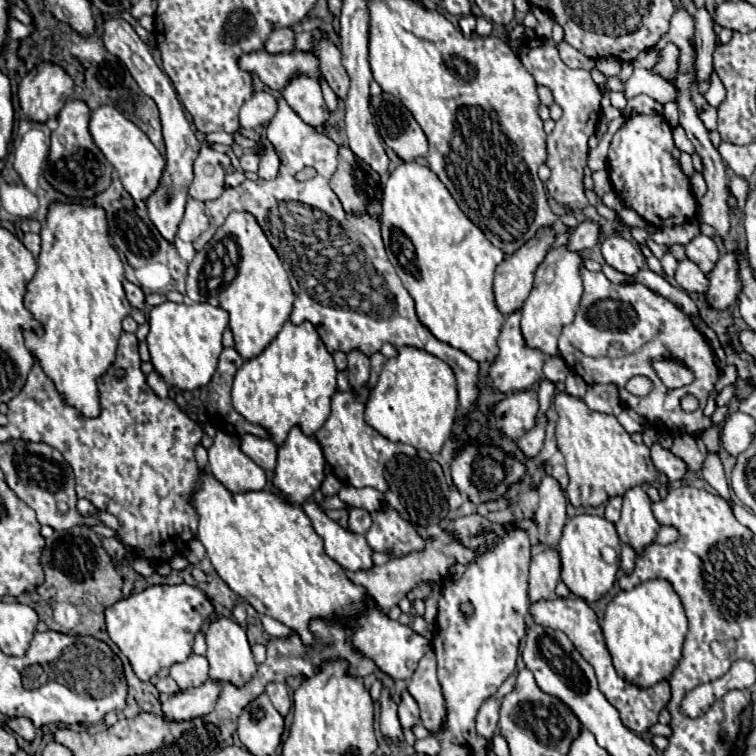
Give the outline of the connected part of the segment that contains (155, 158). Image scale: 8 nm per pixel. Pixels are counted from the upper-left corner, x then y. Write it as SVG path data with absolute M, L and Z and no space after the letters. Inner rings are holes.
M100 106L100 108L92 110L88 128L90 128L94 144L106 156L106 160L114 166L114 170L118 172L118 176L120 176L124 188L128 190L128 194L134 200L146 200L158 188L162 170L166 166L164 158L154 148L154 144L148 140L148 136L112 106Z

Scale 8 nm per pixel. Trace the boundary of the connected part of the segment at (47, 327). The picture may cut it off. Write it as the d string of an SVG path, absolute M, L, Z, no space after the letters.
M62 202L52 204L40 236L42 236L42 252L38 256L38 270L32 282L28 282L26 286L24 306L30 310L34 320L40 322L40 326L44 328L44 336L24 334L24 342L26 348L32 352L32 356L36 358L36 362L40 362L48 378L52 378L64 402L76 408L84 418L96 418L100 414L98 378L104 376L106 370L112 366L116 358L118 338L122 334L122 320L132 312L132 306L126 300L122 288L124 266L108 240L106 214L98 206L62 204Z

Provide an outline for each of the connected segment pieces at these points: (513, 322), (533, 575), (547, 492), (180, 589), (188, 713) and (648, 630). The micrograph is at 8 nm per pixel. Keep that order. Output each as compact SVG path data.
M520 310L506 316L500 338L498 338L498 348L500 348L500 354L494 360L494 364L490 366L490 378L492 378L492 384L496 390L502 390L502 392L528 390L532 384L536 384L540 380L546 354L542 350L532 350L524 342L524 336L520 330Z
M542 550L532 556L530 562L530 602L554 596L554 588L560 580L560 554L558 550Z
M544 474L538 484L540 506L534 514L538 524L538 542L546 544L548 548L556 548L562 536L562 528L566 524L566 496L560 488L558 480L550 474Z
M160 584L106 608L106 626L110 638L128 656L136 676L140 680L150 680L162 668L184 662L192 654L194 636L212 618L212 614L216 614L214 604L198 586Z
M214 680L204 682L192 690L180 690L162 702L162 714L170 722L184 722L192 718L202 718L214 710L220 696L220 684Z
M648 580L630 592L618 592L606 606L602 634L616 672L638 688L650 688L672 676L682 658L688 620L680 596L668 580Z

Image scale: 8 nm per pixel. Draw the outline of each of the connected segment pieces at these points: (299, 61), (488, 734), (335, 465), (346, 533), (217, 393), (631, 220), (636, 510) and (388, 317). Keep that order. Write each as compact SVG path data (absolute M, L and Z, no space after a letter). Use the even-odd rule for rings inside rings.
M266 50L246 54L240 58L240 68L256 74L268 88L282 92L284 86L296 76L310 76L314 80L322 78L320 60L314 52L288 52L288 54L268 54Z
M492 696L492 698L484 700L484 706L480 706L480 710L478 710L478 716L476 716L478 734L484 736L486 740L490 740L496 732L498 710L500 710L500 698L498 696Z
M336 392L332 398L332 412L328 416L328 420L324 422L324 426L314 434L318 444L324 450L324 458L326 462L332 466L334 474L346 482L352 484L354 488L376 488L380 492L388 490L388 484L382 476L384 472L384 464L394 456L394 454L408 454L408 456L416 456L416 450L408 444L402 442L392 442L388 438L384 438L382 434L378 434L376 430L372 430L372 426L368 426L364 420L365 404L358 402L352 392Z
M306 502L302 510L312 520L314 530L322 536L326 554L332 560L336 560L344 570L358 572L358 570L370 570L374 566L372 548L368 546L364 536L352 534L350 530L338 526L324 514L324 510L316 502Z
M234 348L222 350L222 354L218 358L218 368L216 368L212 380L200 390L200 402L202 402L200 408L216 430L224 430L234 436L254 434L260 438L268 438L268 432L264 428L250 424L232 406L232 398L230 398L232 380L242 364L244 364L244 360L240 358L240 354Z
M622 208L622 210L618 212L618 218L620 218L620 222L622 222L626 228L646 228L646 222L644 222L634 210L630 210L630 208Z
M636 486L624 494L624 504L622 504L622 516L616 522L616 532L620 540L636 550L644 550L644 546L650 546L656 540L660 524L656 522L650 500L646 492Z
M284 98L278 100L278 112L268 124L268 140L280 158L278 176L274 180L250 182L250 188L248 180L244 180L236 188L226 188L218 200L206 202L210 228L196 240L196 250L213 238L230 212L250 212L288 270L290 284L296 294L290 322L310 322L332 354L338 350L344 354L348 354L348 350L360 350L362 354L372 356L384 342L390 342L396 348L420 348L444 360L458 380L460 408L454 438L460 438L466 418L474 410L480 394L478 362L462 350L436 340L430 330L420 324L412 296L406 292L394 266L388 262L380 236L380 224L368 214L354 218L342 210L338 196L330 188L330 176L332 170L336 170L338 146L328 136L318 134L312 126L308 126ZM306 166L314 166L316 176L306 182L298 182L294 176Z

